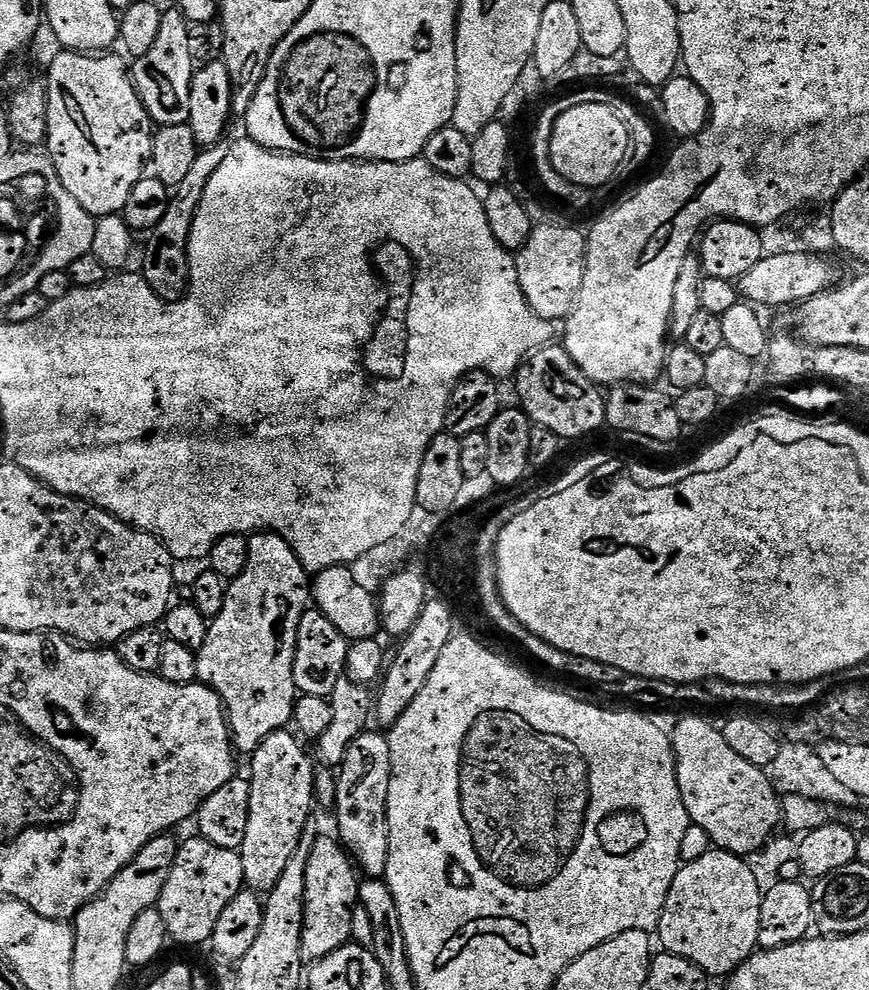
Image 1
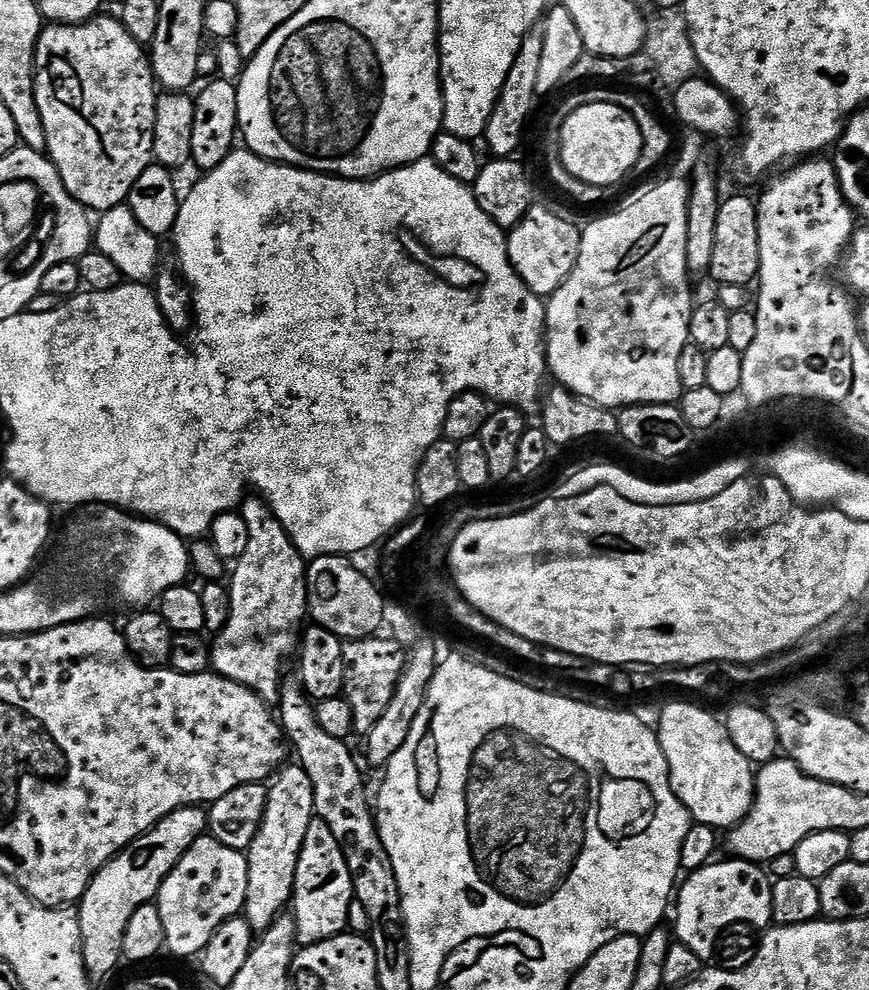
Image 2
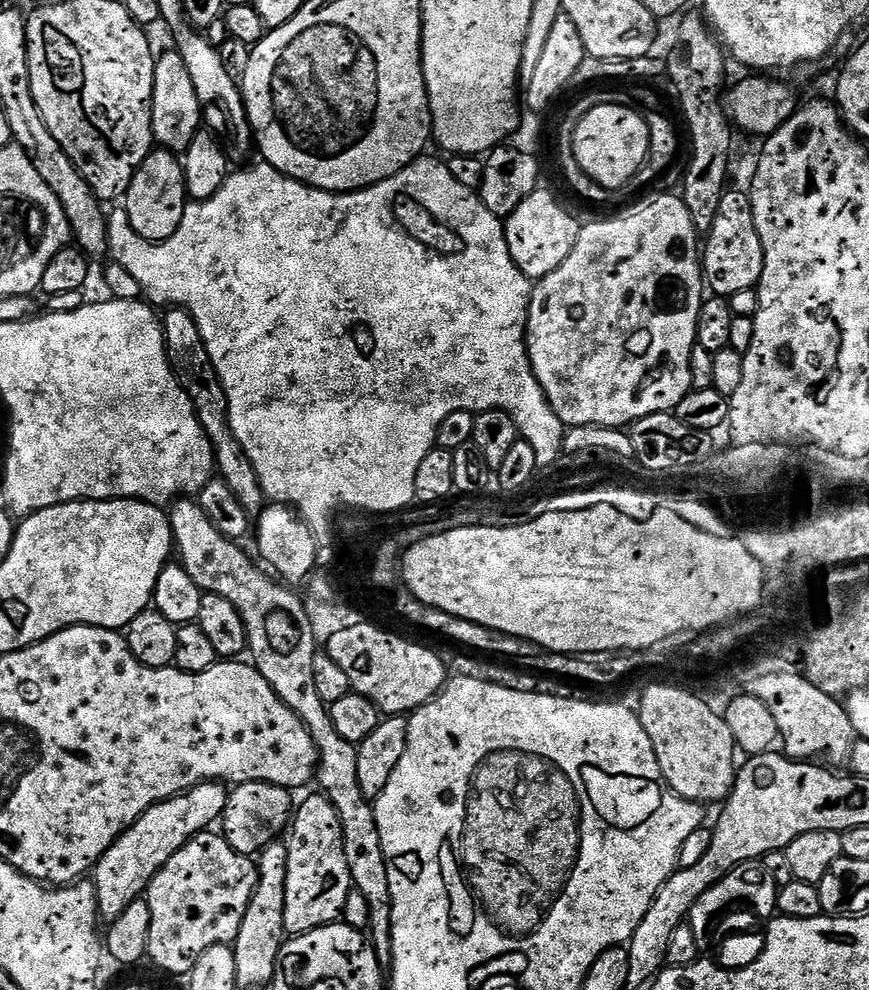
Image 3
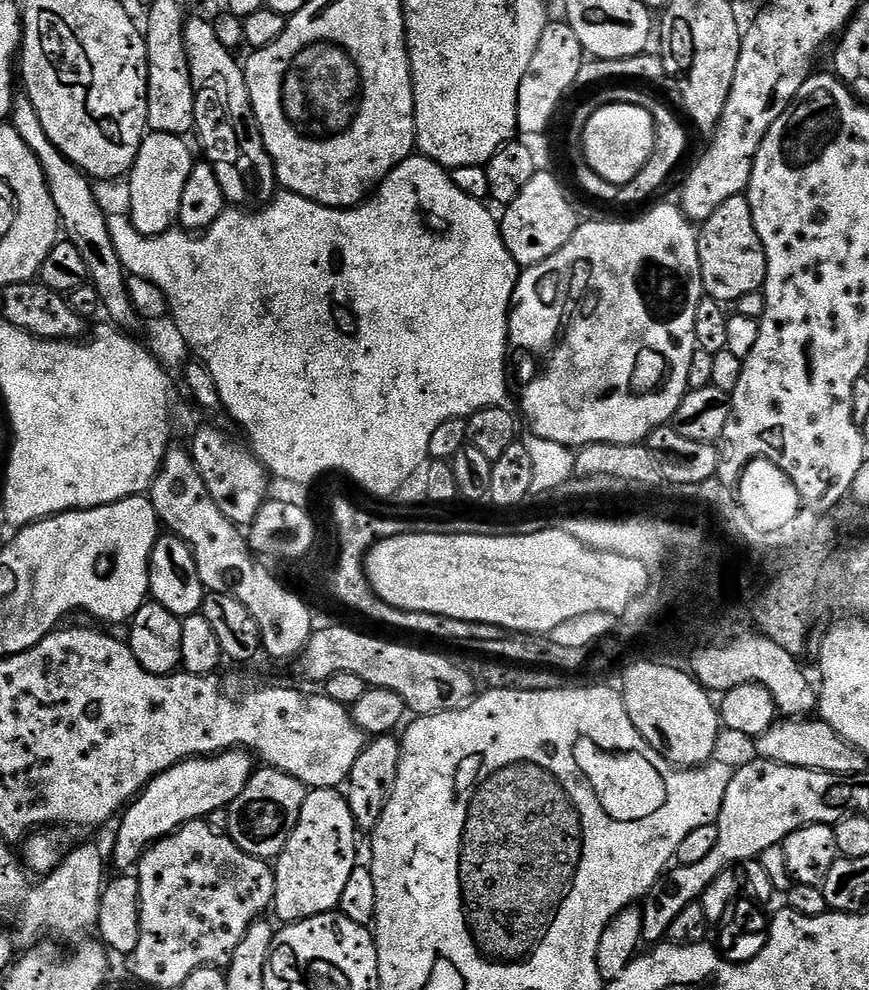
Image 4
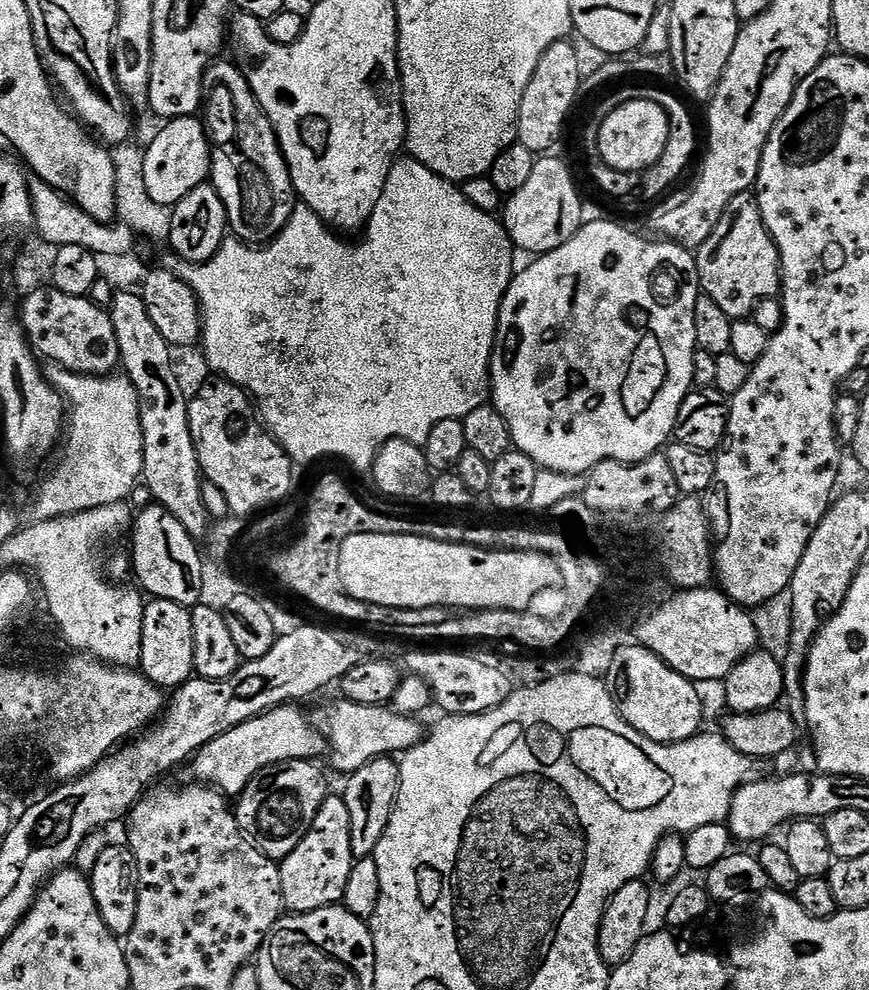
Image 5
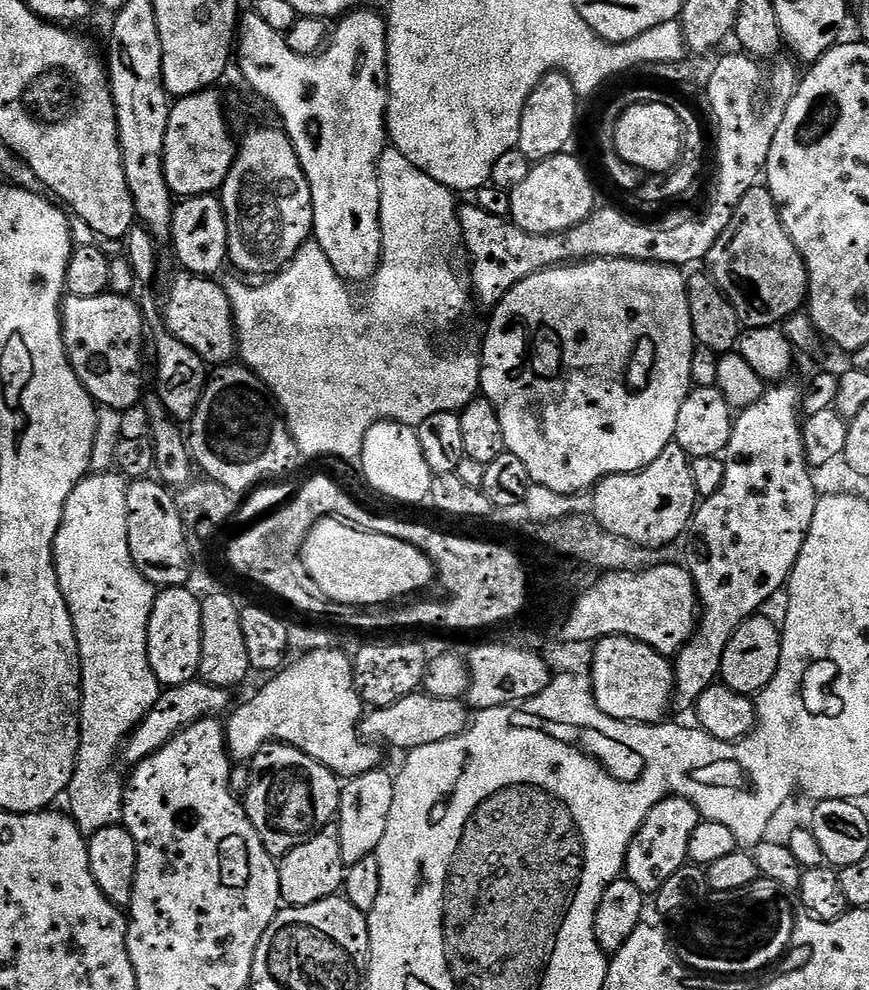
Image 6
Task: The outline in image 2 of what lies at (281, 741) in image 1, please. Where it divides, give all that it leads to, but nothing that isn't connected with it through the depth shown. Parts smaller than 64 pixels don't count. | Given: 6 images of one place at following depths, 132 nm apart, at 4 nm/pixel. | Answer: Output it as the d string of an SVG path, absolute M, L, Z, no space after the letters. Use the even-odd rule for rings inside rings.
M299 763L290 764L281 767L275 779L267 785L266 814L254 842L246 849L248 885L242 918L256 934L267 931L276 917L289 907L294 874L298 870L298 854L302 850L302 842L306 842L306 830L310 830L310 822L316 816L310 778Z

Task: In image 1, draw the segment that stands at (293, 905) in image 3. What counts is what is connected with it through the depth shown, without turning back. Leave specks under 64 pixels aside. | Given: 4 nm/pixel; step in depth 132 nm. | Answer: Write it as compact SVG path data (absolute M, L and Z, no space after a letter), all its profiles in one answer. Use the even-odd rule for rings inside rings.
M320 834L309 859L305 880L304 933L301 936L303 959L315 962L334 954L352 940L354 914L360 899L361 877L353 857L335 835Z

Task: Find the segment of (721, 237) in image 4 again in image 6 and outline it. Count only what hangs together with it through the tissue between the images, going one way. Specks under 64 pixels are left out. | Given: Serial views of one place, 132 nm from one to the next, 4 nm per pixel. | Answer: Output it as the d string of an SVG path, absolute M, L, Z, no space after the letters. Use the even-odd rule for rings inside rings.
M767 187L746 190L746 198L738 202L730 226L722 230L722 238L714 242L706 261L713 282L734 306L741 325L749 328L771 328L783 325L805 307L808 298L808 271L798 246L786 234Z

